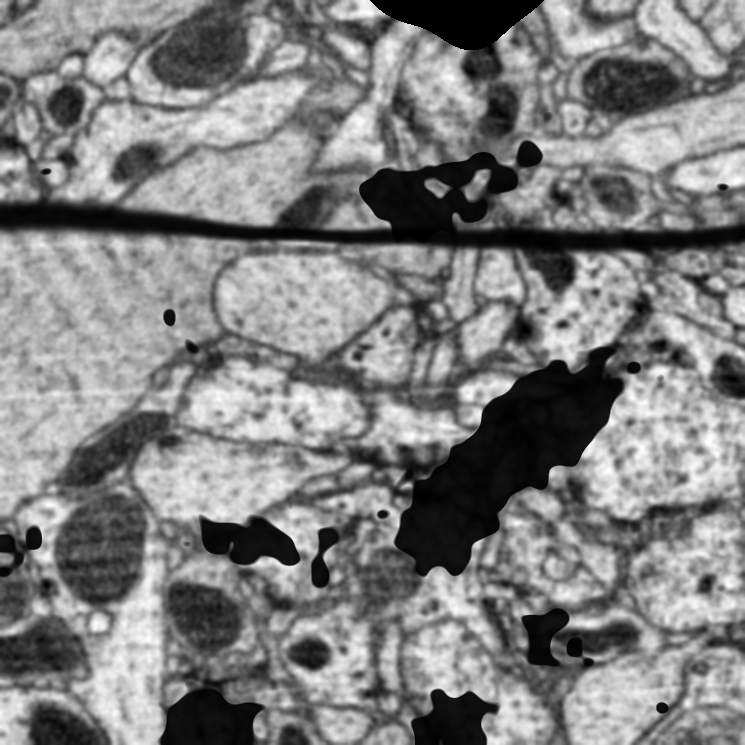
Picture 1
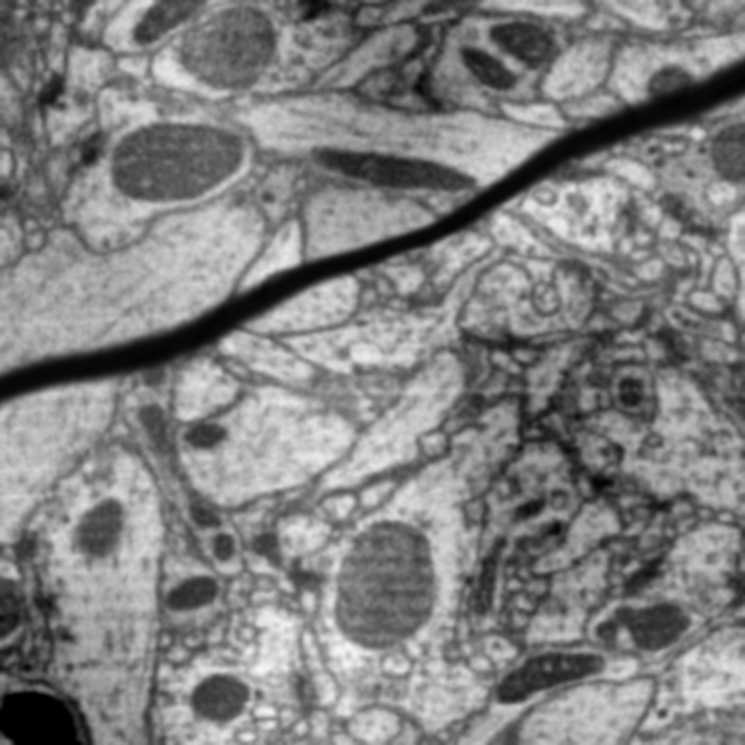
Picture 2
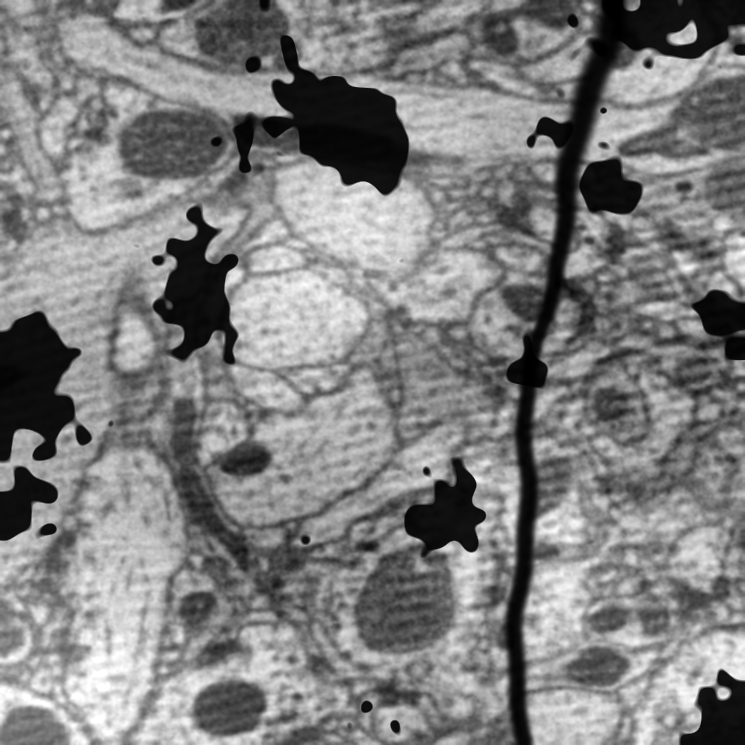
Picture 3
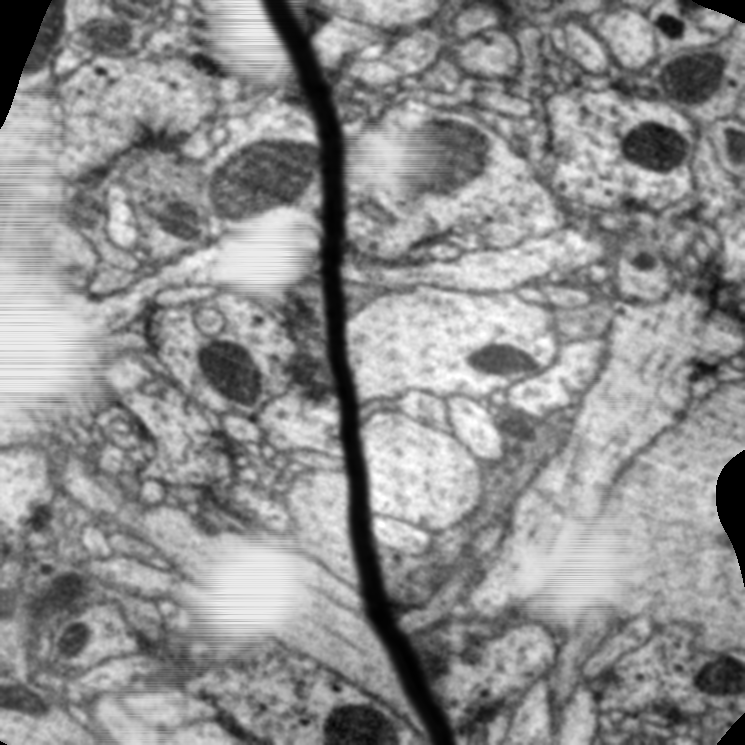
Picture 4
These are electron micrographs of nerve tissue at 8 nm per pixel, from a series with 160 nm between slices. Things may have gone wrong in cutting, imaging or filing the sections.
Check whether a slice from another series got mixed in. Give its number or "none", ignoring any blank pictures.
none

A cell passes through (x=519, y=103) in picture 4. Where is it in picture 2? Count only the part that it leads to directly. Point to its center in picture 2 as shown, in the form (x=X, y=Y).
(x=197, y=709)

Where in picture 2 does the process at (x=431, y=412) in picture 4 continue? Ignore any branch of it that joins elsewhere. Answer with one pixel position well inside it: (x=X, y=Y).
(x=384, y=337)

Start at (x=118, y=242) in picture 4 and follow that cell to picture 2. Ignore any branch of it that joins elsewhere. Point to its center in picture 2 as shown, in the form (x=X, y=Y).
(x=703, y=455)

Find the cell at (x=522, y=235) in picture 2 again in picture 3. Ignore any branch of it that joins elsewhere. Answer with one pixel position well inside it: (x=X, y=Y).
(x=515, y=257)

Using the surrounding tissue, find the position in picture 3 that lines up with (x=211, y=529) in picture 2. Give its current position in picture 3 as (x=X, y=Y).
(x=229, y=550)

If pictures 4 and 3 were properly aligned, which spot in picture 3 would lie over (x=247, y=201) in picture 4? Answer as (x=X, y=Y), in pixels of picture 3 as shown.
(x=558, y=448)

